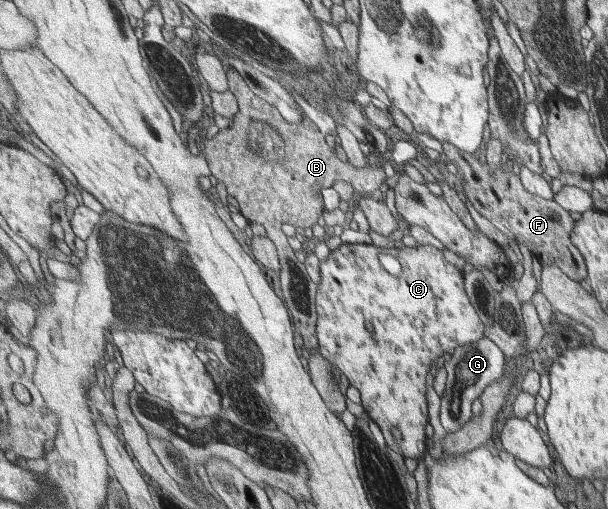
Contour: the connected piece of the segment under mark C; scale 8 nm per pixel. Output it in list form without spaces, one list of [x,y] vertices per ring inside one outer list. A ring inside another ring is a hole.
[[[344,243],[333,250],[329,258],[322,263],[322,284],[319,286],[318,310],[318,336],[326,357],[328,357],[332,363],[339,366],[350,380],[350,384],[360,390],[365,411],[371,416],[373,424],[379,426],[383,430],[387,444],[403,458],[424,459],[426,456],[426,449],[428,450],[430,448],[428,444],[428,430],[426,430],[426,426],[430,423],[430,410],[428,410],[428,372],[432,370],[434,363],[437,363],[436,360],[438,360],[438,357],[444,357],[444,354],[451,354],[452,356],[458,347],[478,342],[480,339],[487,336],[487,325],[483,321],[478,310],[476,310],[474,302],[472,302],[472,298],[470,298],[470,294],[468,294],[468,290],[466,290],[466,276],[464,270],[462,271],[460,268],[454,266],[454,264],[448,262],[448,258],[444,256],[443,250],[432,245],[417,244],[416,246],[410,247],[404,246],[403,248],[394,247],[380,249],[374,244]],[[380,250],[388,252],[399,260],[403,267],[403,272],[400,276],[390,274],[388,268],[379,263],[378,253]],[[370,322],[374,326],[374,333],[368,328]],[[394,428],[403,433],[403,438],[401,440],[398,440],[398,438],[394,436]]]

